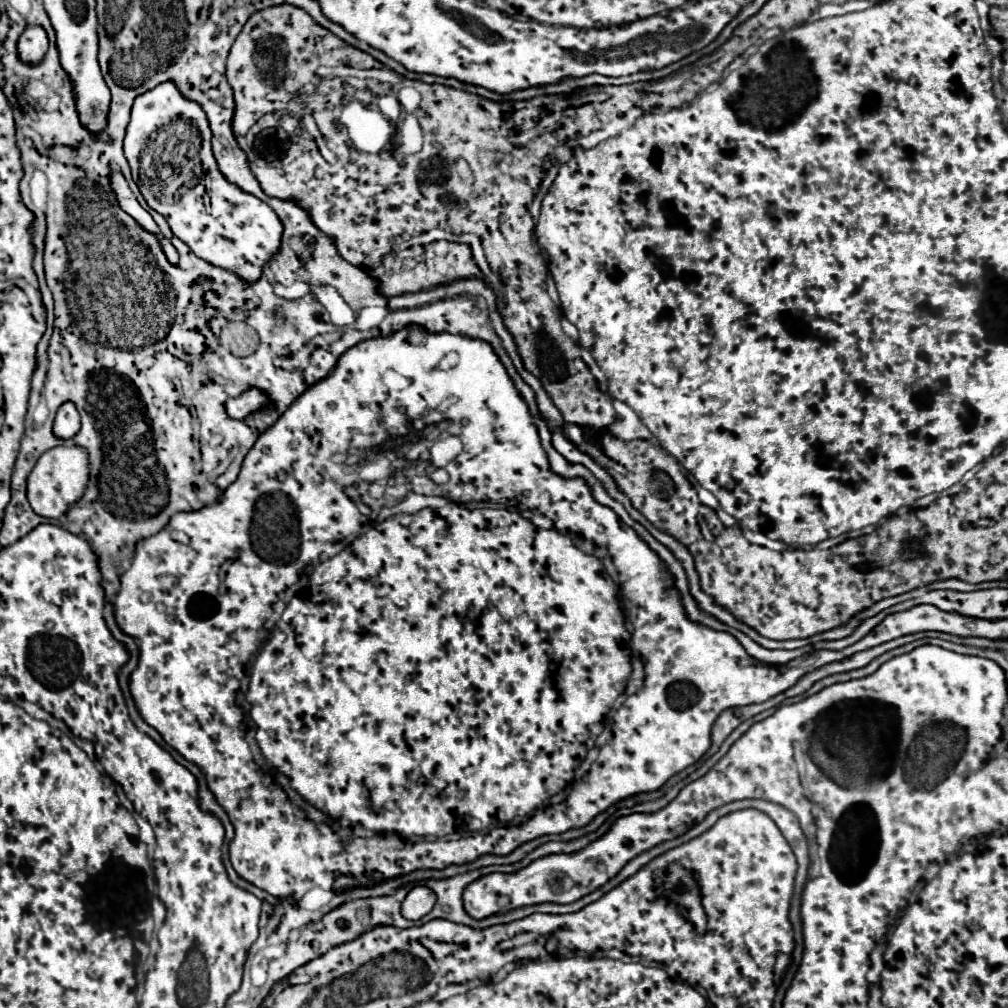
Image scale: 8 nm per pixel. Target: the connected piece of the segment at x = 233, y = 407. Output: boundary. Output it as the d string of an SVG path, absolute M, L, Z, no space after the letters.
M253 388L253 390L247 390L247 392L243 392L241 396L237 396L237 398L233 398L233 400L227 400L227 402L225 402L225 412L227 412L229 418L241 420L241 418L245 418L247 414L263 408L267 402L269 402L267 396L265 396L261 390L255 390L255 388Z

